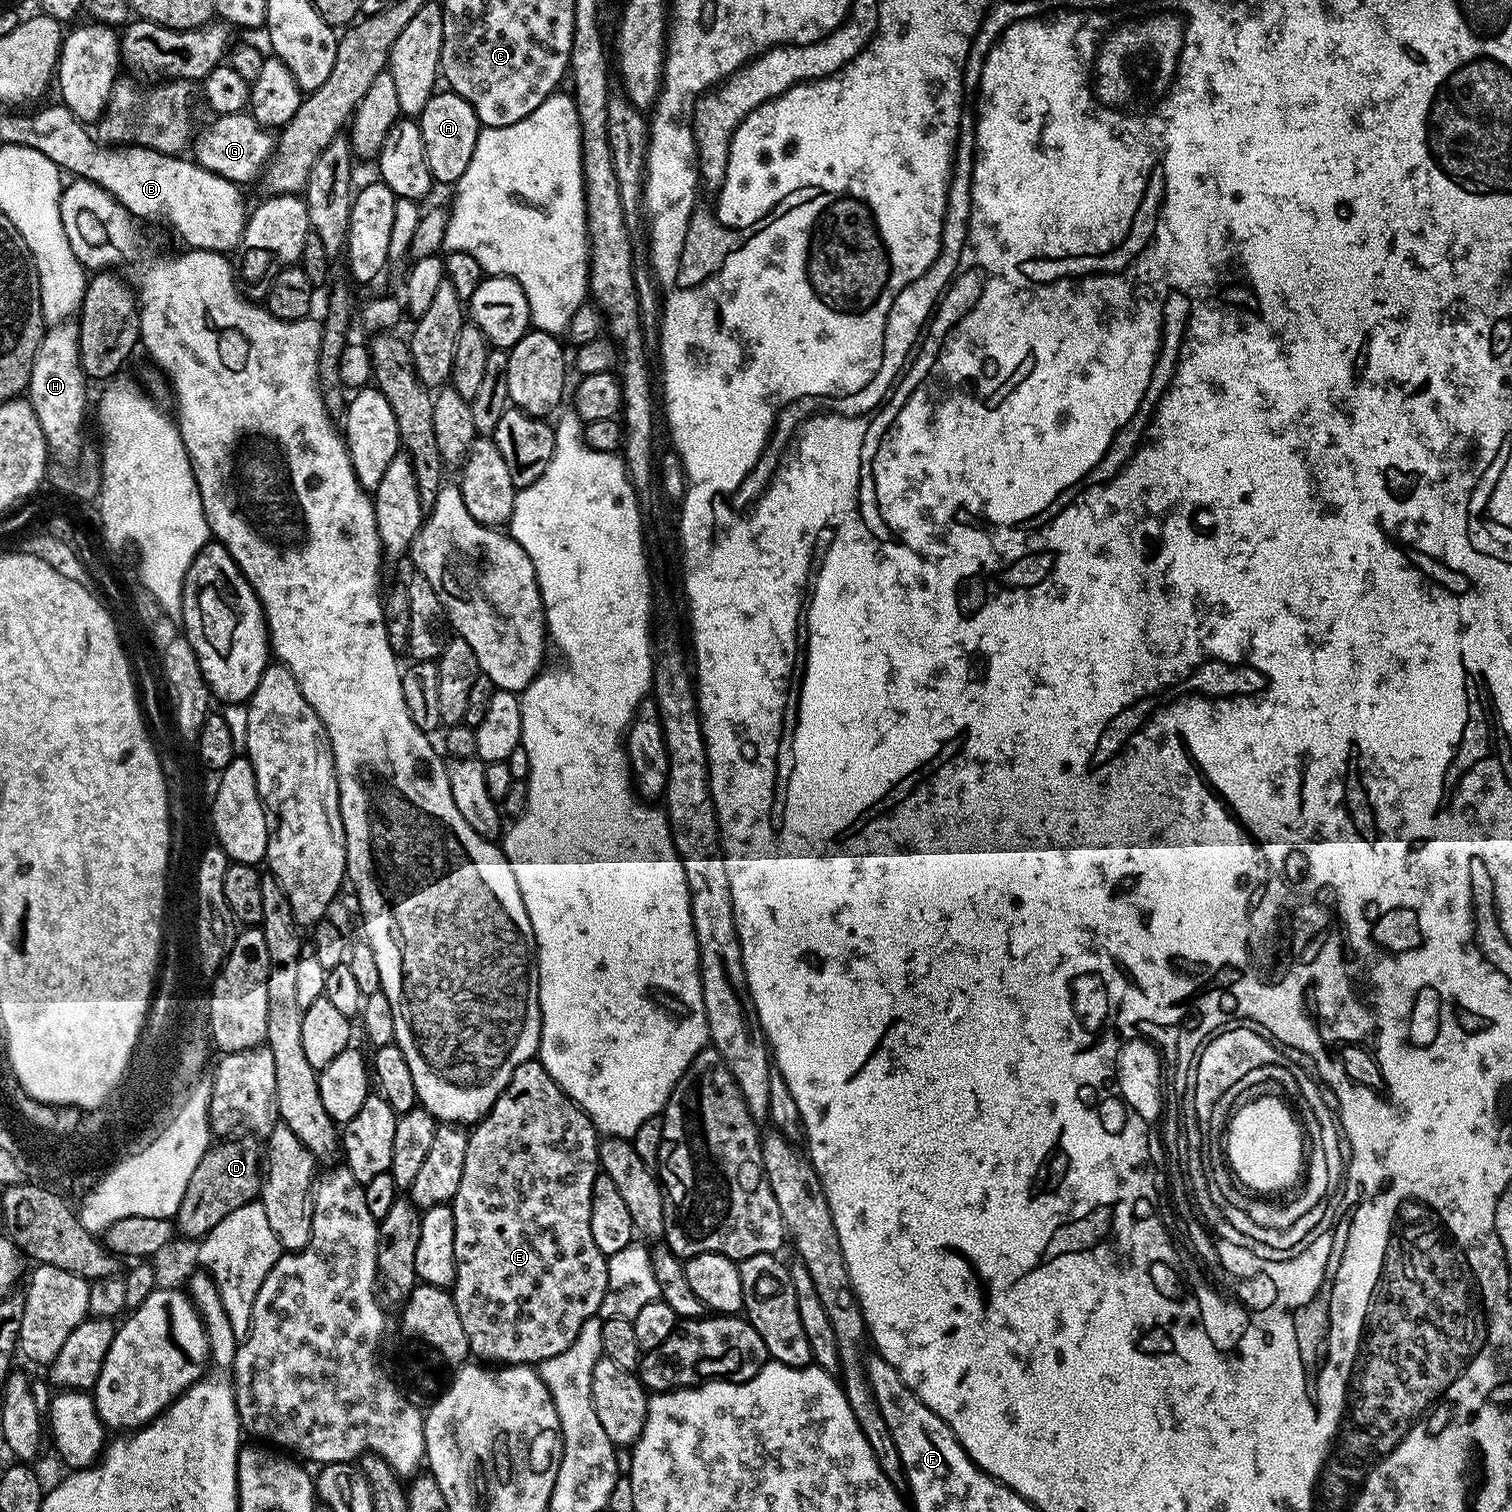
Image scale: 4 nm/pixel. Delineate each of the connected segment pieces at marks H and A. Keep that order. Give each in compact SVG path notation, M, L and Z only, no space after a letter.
M61 322L51 325L45 331L44 341L36 355L36 365L32 368L30 382L26 389L26 399L32 403L34 414L38 414L38 426L42 426L42 434L48 443L51 457L60 464L75 465L80 459L84 441L84 407L88 400L84 397L86 377L80 365L80 330L75 323Z
M437 91L430 98L430 102L426 102L426 110L420 112L418 123L424 143L426 162L433 181L437 185L455 185L456 181L462 178L462 174L466 174L470 166L470 158L474 158L474 146L478 142L478 134L482 127L470 102L463 100L457 92Z

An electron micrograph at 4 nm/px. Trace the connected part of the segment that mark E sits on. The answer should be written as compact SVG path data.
M536 1058L522 1062L522 1066L514 1070L506 1090L502 1090L492 1109L468 1132L466 1162L462 1162L462 1182L458 1182L458 1190L450 1202L454 1214L454 1266L456 1267L456 1277L452 1279L450 1291L458 1310L458 1318L462 1318L462 1330L466 1330L468 1351L473 1357L484 1362L495 1362L500 1366L510 1364L539 1366L544 1360L561 1354L571 1346L578 1338L582 1324L591 1316L597 1315L599 1307L602 1306L603 1295L606 1294L608 1280L607 1259L602 1254L602 1250L598 1250L598 1245L594 1242L594 1234L590 1234L590 1202L594 1190L594 1178L598 1174L597 1143L598 1133L592 1120L557 1086L554 1078L550 1078L548 1071Z

